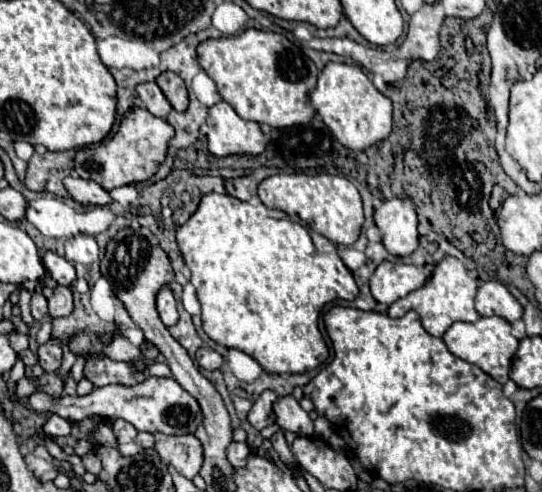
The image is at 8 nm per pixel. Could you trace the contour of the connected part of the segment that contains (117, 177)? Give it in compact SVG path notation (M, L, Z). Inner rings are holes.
M132 107L122 123L120 129L112 139L108 139L102 145L86 147L76 151L74 157L74 169L82 179L92 179L98 185L102 185L106 191L130 183L142 183L148 181L160 167L160 163L168 155L168 143L174 137L174 127L160 117L154 117L148 109Z

